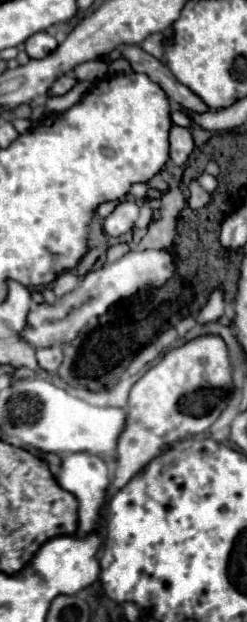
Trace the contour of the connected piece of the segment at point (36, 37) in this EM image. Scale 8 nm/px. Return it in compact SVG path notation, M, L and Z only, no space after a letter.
M40 31L40 33L34 33L32 37L28 37L28 41L26 41L26 53L32 59L42 59L48 53L52 53L56 49L56 45L58 45L58 41L52 35L48 35L46 31Z

